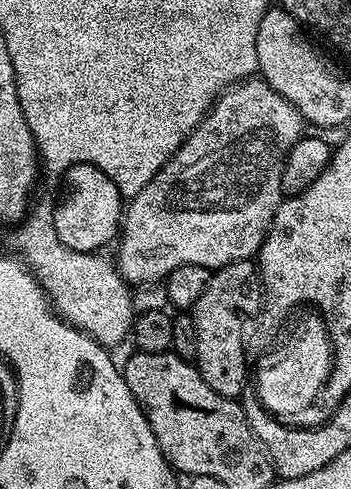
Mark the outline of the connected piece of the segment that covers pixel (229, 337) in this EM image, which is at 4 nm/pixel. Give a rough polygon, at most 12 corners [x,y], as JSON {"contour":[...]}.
{"contour":[[250,259],[225,263],[192,309],[200,377],[238,399],[248,386],[242,294]]}

